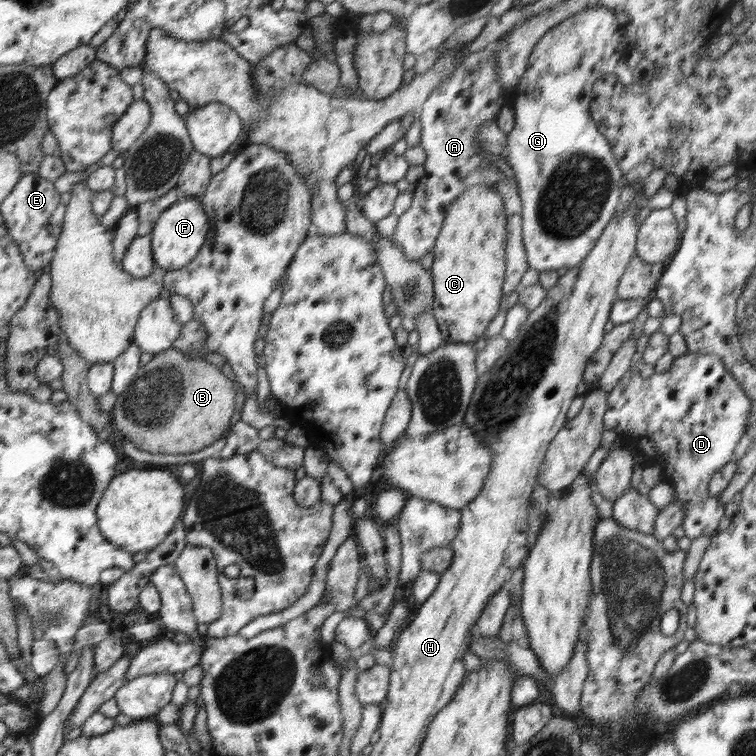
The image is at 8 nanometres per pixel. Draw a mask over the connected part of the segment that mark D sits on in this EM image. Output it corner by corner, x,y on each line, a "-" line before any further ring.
689,353
676,358
666,372
662,374
655,372
649,378
642,378
634,368
627,371
607,394
606,402
604,428
617,434
626,434
630,438
634,437
632,440
640,440
642,456
651,460
658,458
665,479
676,491
675,497
686,505
687,511
681,524
684,536
690,540
710,536
717,530
725,514
725,505
722,504
722,500
709,494
708,483
714,473
732,460
736,444
745,435
746,419
751,411
751,399
736,383
732,373
726,369
718,356

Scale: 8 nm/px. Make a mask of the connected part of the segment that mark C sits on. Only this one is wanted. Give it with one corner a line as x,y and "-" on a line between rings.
475,184
467,188
448,208
446,218
444,219
441,231
437,236
434,245
434,261
430,269
433,278
433,309
431,312
435,316
438,323
438,328
441,330
442,340
446,343
468,343
476,342
479,338
484,337
484,332
488,328
488,324
498,314
503,307
503,292
502,287
505,279
505,250
508,238
508,231
506,228
506,215
504,210
504,203
502,197
491,186
487,184

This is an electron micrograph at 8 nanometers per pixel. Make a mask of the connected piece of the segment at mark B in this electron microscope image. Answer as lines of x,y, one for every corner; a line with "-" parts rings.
170,348
153,355
145,366
140,366
134,381
127,390
118,395
114,404
112,422
122,435
138,450
154,454
186,454
198,452
216,440
231,427
231,418
236,410
236,387
226,378
221,368
204,359

